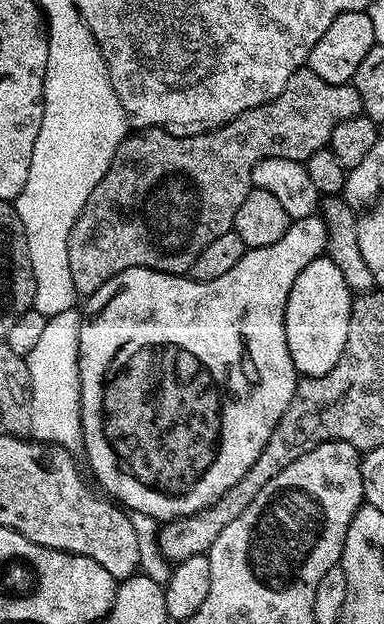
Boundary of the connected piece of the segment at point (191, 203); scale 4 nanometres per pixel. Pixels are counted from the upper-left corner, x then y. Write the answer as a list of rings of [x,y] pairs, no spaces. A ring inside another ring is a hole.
[[[301,68],[297,72],[293,72],[293,76],[289,76],[289,84],[285,84],[283,91],[273,100],[269,100],[257,108],[249,108],[245,112],[241,112],[231,121],[224,122],[222,126],[216,126],[206,132],[188,133],[191,134],[188,138],[178,138],[175,135],[178,133],[167,128],[139,128],[128,133],[117,148],[105,176],[99,181],[97,188],[93,188],[85,208],[79,213],[79,218],[71,229],[71,235],[69,236],[69,272],[73,272],[76,295],[86,296],[97,292],[97,288],[101,288],[101,284],[105,284],[113,276],[117,276],[129,268],[144,266],[150,270],[159,270],[163,274],[186,275],[190,271],[193,260],[201,252],[201,248],[205,248],[205,244],[217,240],[217,236],[225,236],[225,232],[233,229],[237,208],[241,208],[245,196],[253,188],[251,173],[258,162],[266,158],[284,158],[285,160],[306,163],[307,158],[313,156],[313,152],[324,149],[330,143],[333,128],[337,128],[337,124],[341,124],[341,120],[356,118],[361,113],[362,108],[361,96],[357,96],[354,85],[338,86],[337,84],[329,84],[325,80],[321,80],[321,76],[317,76],[317,72],[313,72],[310,68]]]

